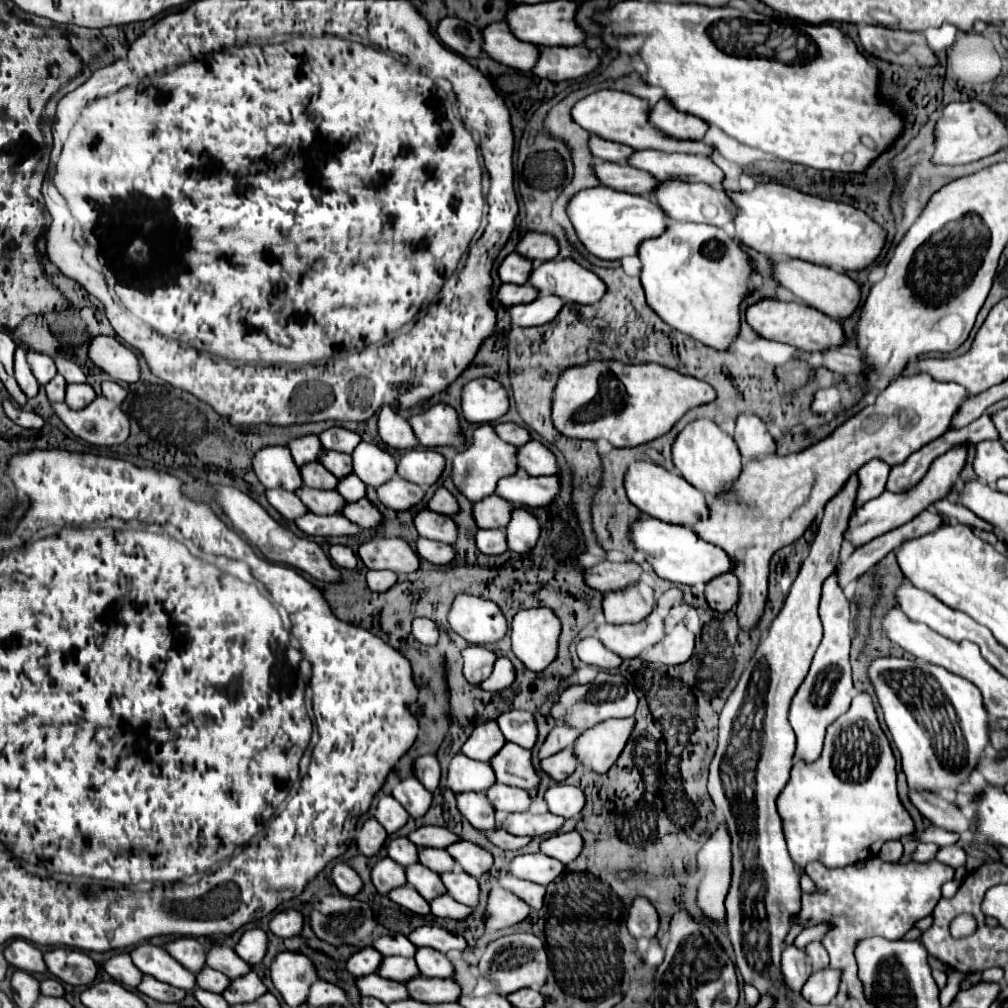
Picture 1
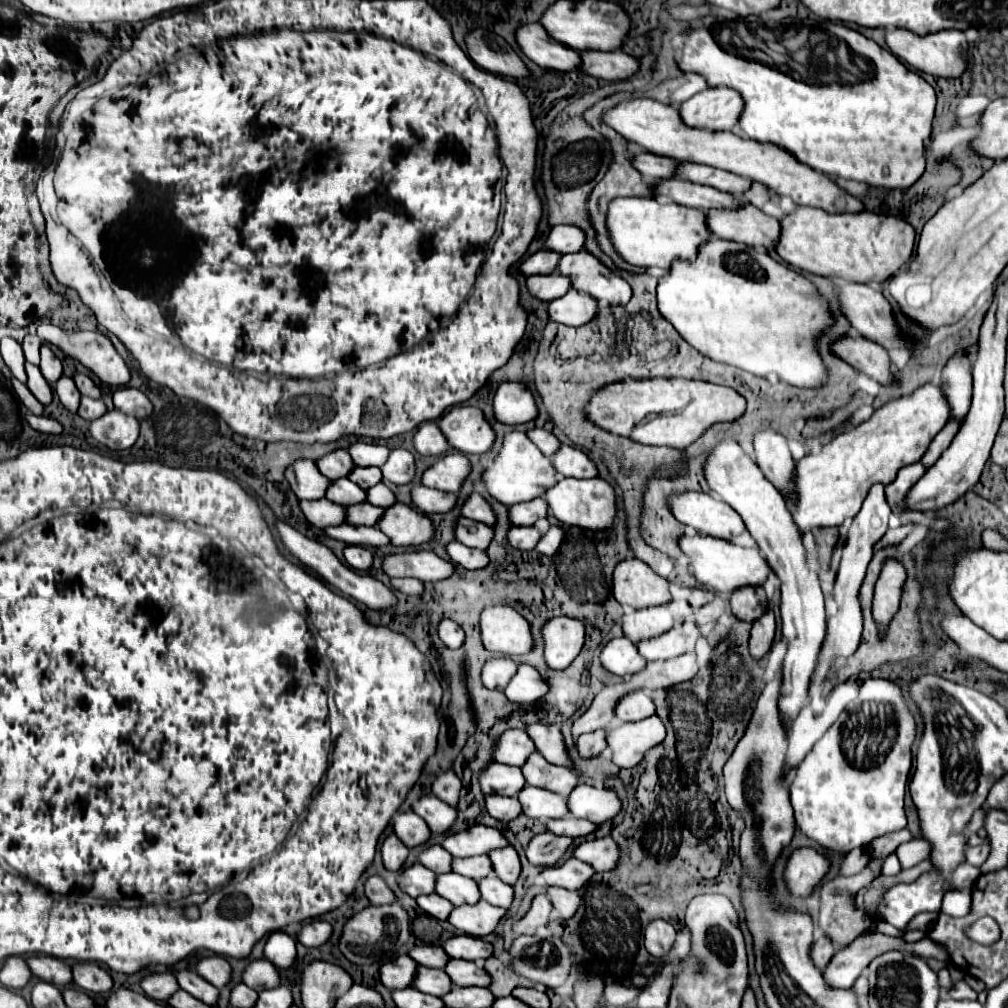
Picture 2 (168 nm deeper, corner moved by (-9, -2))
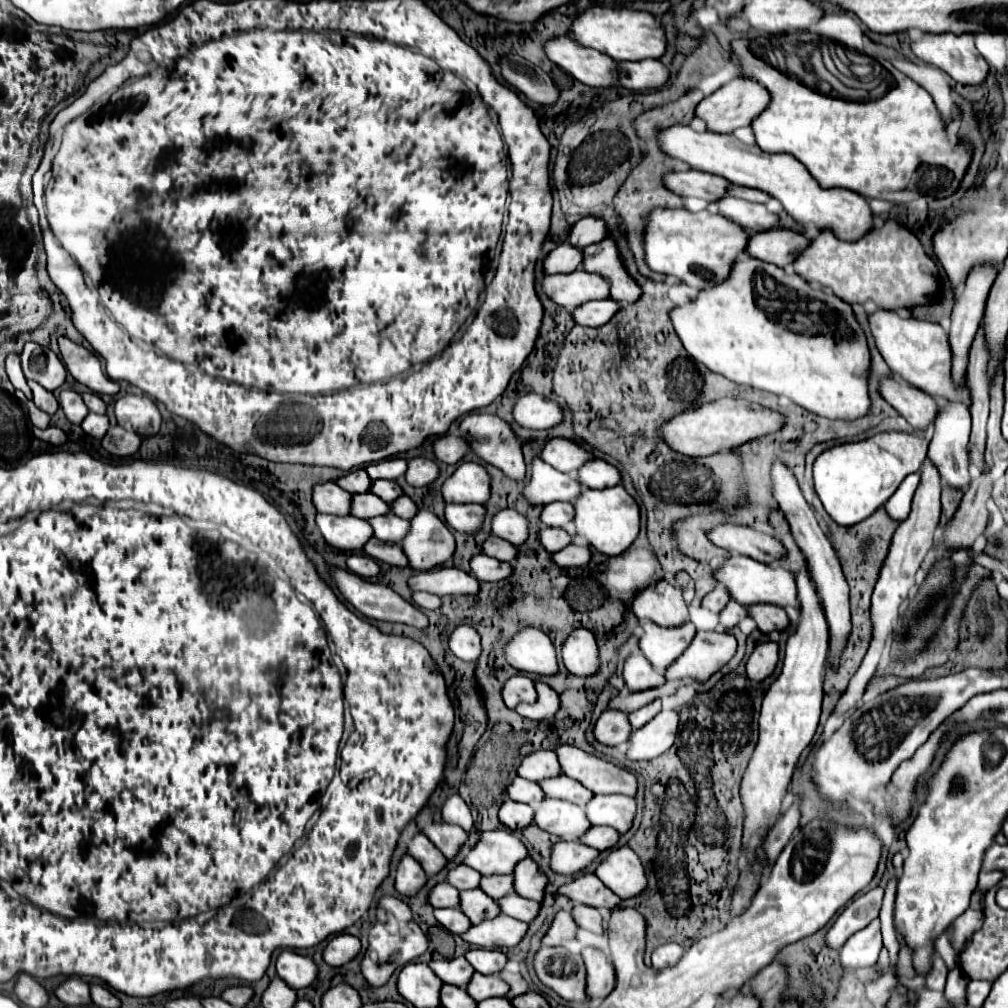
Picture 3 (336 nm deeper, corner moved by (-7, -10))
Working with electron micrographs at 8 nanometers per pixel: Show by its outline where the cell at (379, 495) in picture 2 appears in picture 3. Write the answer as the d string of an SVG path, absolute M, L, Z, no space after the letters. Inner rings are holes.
M403 496L403 498L397 498L395 502L391 502L391 510L395 516L411 520L413 514L417 514L417 504L409 496Z

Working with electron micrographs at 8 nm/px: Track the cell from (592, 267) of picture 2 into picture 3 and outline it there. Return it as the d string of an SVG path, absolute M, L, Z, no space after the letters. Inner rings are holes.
M605 238L599 244L591 244L585 250L585 260L583 260L583 270L601 274L609 286L611 286L611 298L621 302L621 304L629 304L629 302L637 302L639 296L643 294L643 290L639 288L639 284L629 276L617 242L613 238Z

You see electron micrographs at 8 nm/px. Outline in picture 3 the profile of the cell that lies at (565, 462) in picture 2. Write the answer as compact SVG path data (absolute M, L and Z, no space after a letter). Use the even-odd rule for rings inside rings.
M593 460L587 462L581 470L579 470L579 482L585 484L587 488L611 488L611 486L621 486L623 484L623 476L621 472L605 462L605 460Z

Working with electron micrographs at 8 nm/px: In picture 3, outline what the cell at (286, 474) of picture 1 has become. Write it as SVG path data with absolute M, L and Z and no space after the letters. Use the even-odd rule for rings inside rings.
M327 482L313 488L313 502L315 508L323 514L335 514L335 516L349 516L353 494L341 490L335 482Z

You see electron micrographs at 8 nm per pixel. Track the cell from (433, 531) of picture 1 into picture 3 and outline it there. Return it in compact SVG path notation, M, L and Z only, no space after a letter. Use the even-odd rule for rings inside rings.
M491 536L483 544L483 550L485 550L485 554L489 554L493 558L499 558L503 562L513 562L513 558L517 558L517 554L519 554L519 546L509 544L509 542L505 542L505 540L497 538L497 536Z

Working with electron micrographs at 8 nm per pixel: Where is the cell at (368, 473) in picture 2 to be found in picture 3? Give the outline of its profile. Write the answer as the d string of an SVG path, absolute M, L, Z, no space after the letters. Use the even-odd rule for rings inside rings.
M375 480L371 486L371 492L377 494L379 498L383 498L385 502L395 502L399 496L403 496L401 486L391 480Z

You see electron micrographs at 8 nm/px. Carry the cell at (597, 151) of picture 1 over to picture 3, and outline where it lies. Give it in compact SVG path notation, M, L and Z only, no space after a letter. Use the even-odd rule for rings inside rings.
M697 170L665 174L663 182L675 194L701 198L709 206L713 202L717 202L717 198L725 198L725 190L729 190L729 186L731 186L727 178L721 178L721 176L715 176L715 174L697 172Z

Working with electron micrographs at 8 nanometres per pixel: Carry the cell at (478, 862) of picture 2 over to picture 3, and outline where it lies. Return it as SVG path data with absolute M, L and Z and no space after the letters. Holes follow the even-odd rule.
M495 874L495 876L483 876L481 878L481 888L495 900L503 898L505 894L509 894L513 890L513 878L511 876L503 876L503 874Z

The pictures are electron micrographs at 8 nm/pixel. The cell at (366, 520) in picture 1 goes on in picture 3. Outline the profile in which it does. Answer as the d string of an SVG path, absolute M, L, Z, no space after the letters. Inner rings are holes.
M419 510L419 514L411 520L411 530L401 544L411 568L415 570L437 568L455 552L455 538L447 524L429 510Z

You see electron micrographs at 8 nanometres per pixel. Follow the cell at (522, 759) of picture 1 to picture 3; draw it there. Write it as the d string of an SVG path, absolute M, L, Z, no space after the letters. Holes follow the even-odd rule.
M561 776L561 778L549 778L539 782L539 786L545 790L545 794L549 798L559 798L559 800L567 800L573 802L577 806L585 806L589 802L589 798L593 798L595 794L591 790L587 790L581 782L569 778L569 776Z

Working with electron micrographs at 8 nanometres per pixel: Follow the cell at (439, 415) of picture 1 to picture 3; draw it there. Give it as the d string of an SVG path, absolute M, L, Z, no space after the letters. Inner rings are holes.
M469 414L463 420L459 430L463 436L469 438L473 452L477 452L485 462L503 470L503 474L509 476L511 480L517 480L517 482L525 480L527 464L525 464L525 456L523 456L523 444L517 438L517 434L513 432L511 424L507 424L503 418L493 416L493 414Z

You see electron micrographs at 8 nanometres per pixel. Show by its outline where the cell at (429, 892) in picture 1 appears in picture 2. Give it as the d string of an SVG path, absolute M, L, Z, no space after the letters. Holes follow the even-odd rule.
M455 872L439 874L435 880L435 892L441 894L443 898L447 898L449 902L453 902L453 906L475 904L481 898L475 880L455 874Z

